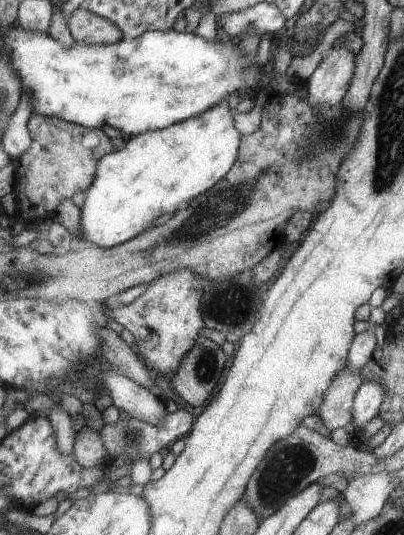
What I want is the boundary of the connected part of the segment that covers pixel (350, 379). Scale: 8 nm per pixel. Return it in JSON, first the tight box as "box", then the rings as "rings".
{"box":[316,365,361,430],"rings":[[[346,365],[336,373],[316,413],[321,418],[323,426],[329,430],[337,427],[348,428],[352,401],[361,384],[360,369],[353,371]]]}

